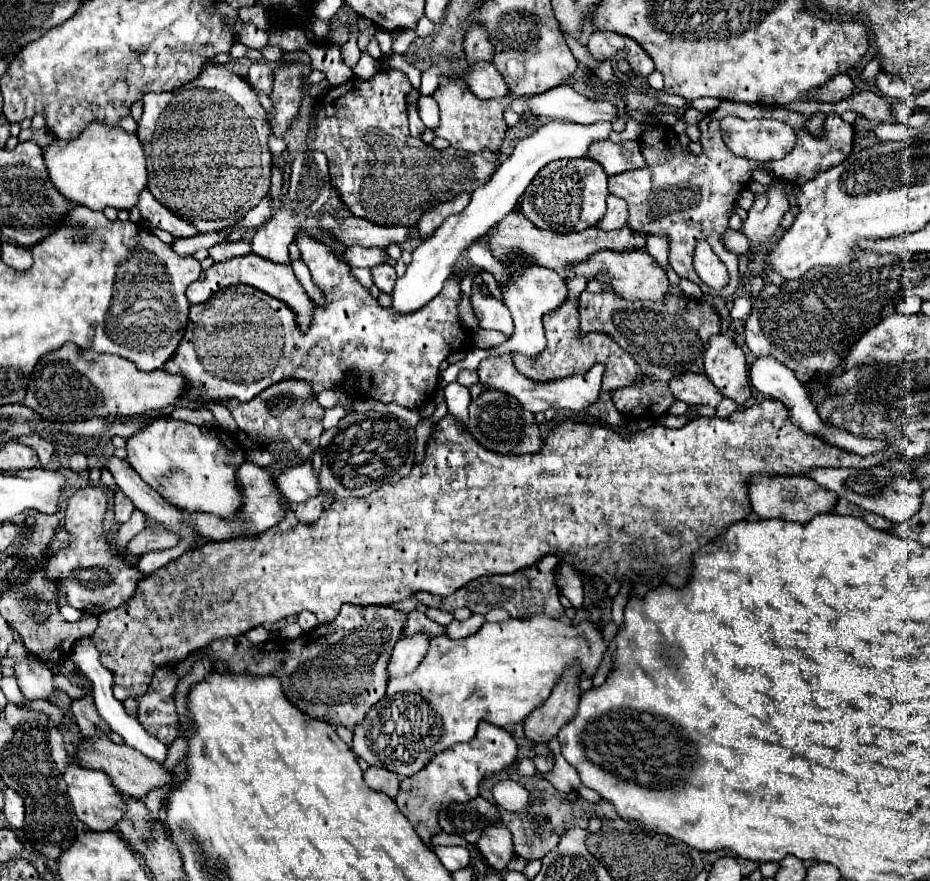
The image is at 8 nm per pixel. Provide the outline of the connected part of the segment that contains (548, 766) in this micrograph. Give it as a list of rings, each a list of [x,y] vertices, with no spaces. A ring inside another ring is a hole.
[[[552,754],[536,756],[536,758],[534,758],[534,764],[536,764],[536,770],[538,770],[538,772],[546,774],[546,772],[550,772],[550,770],[554,768],[554,756],[552,756]]]

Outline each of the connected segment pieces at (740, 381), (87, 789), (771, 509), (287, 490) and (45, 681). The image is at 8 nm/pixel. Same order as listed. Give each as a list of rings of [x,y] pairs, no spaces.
[[[726,334],[710,336],[704,354],[704,370],[714,386],[736,404],[744,404],[750,396],[748,368],[742,348]]]
[[[68,764],[64,772],[64,780],[68,784],[68,794],[78,820],[82,820],[90,830],[110,830],[124,816],[126,808],[124,808],[122,796],[118,794],[110,778],[106,778],[106,774],[102,774],[100,770]]]
[[[754,474],[750,478],[748,498],[758,518],[780,518],[794,522],[808,522],[816,514],[832,512],[838,500],[834,492],[828,492],[826,488],[818,486],[814,480],[806,476],[766,476],[766,474]]]
[[[308,460],[282,468],[274,476],[274,484],[282,492],[282,496],[286,496],[286,500],[292,504],[298,504],[298,502],[308,500],[314,494],[318,494],[316,474],[314,474],[312,462],[308,462]]]
[[[20,640],[10,644],[6,656],[14,660],[12,668],[16,672],[18,688],[22,690],[22,694],[28,700],[34,700],[34,698],[48,700],[50,694],[56,690],[52,682],[52,670],[44,662],[36,660]]]

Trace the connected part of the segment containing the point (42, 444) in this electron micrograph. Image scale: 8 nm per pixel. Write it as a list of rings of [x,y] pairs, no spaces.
[[[26,434],[26,436],[18,436],[18,442],[20,444],[28,444],[32,446],[36,452],[38,452],[38,458],[40,458],[40,464],[48,464],[50,458],[54,456],[54,446],[50,442],[46,442],[44,438],[40,438],[38,434]]]

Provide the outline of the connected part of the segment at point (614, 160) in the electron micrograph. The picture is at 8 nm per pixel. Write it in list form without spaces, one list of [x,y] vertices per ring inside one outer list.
[[[596,140],[588,148],[586,158],[600,162],[608,176],[644,166],[644,158],[642,158],[642,152],[640,152],[640,146],[636,140],[632,140],[632,142]]]

